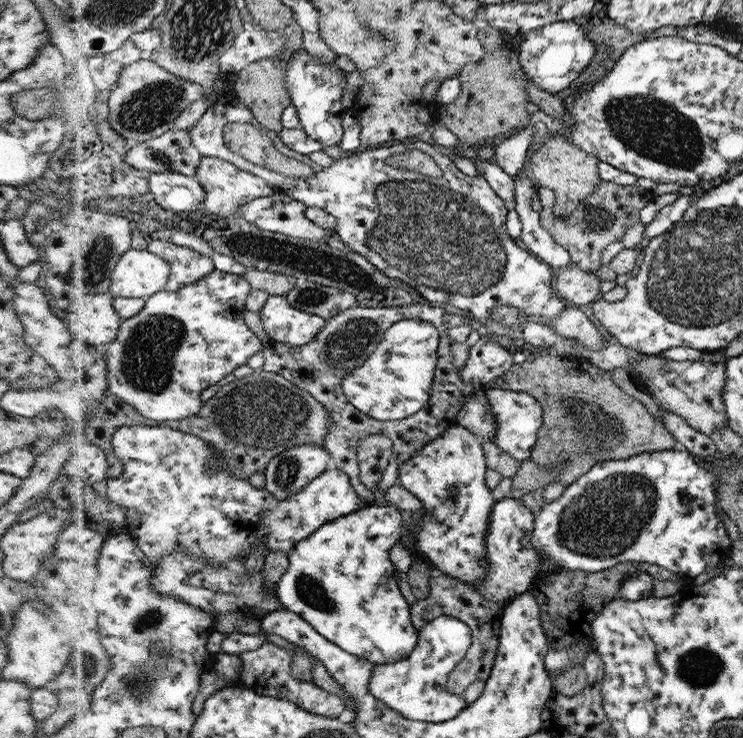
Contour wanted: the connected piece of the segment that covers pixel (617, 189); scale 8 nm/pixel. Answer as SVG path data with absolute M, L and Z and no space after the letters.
M602 181L576 210L566 216L559 216L556 212L557 198L554 190L538 187L542 210L537 214L542 228L550 238L568 251L571 262L575 262L582 270L594 272L600 268L600 257L606 246L620 241L630 226L640 222L640 208L644 208L648 202L644 198L644 192L646 190L639 185L625 186Z

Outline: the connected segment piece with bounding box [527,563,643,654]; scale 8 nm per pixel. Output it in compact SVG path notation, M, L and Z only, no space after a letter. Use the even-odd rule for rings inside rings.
M620 563L616 567L607 568L597 573L587 573L581 570L559 570L554 576L543 578L538 575L528 588L527 594L535 596L541 604L541 617L545 624L546 638L552 644L552 650L566 650L574 644L582 644L586 654L596 650L594 635L592 635L592 619L611 601L619 596L621 582L633 572L643 571L642 563Z

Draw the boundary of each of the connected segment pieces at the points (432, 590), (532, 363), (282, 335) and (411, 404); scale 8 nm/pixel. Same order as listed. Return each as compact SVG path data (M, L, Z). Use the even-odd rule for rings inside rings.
M434 573L429 580L429 595L425 599L417 600L412 609L414 628L419 628L419 630L439 616L449 616L461 620L470 627L472 644L469 648L469 653L450 673L449 680L446 681L447 691L461 696L462 692L476 680L484 682L488 680L488 676L490 676L490 672L494 668L494 660L496 659L496 654L498 654L498 646L501 639L500 618L502 618L505 611L505 606L502 603L499 604L484 598L471 585L463 583L454 577L449 577L442 573Z
M542 353L522 364L513 365L502 376L490 382L489 388L507 391L522 391L538 399L544 410L544 423L540 430L530 460L541 467L553 471L565 463L558 481L565 486L572 484L579 476L585 475L596 463L608 460L626 460L644 452L660 452L672 450L676 444L673 434L666 430L660 422L652 418L646 408L620 390L608 371L598 368L593 362L577 356L559 356L552 353Z
M271 296L261 315L272 340L292 346L312 342L326 324L323 316L294 308L287 296Z
M400 319L386 331L376 350L362 366L346 373L341 383L345 395L358 410L375 419L401 419L418 412L428 402L440 358L438 330L432 323Z

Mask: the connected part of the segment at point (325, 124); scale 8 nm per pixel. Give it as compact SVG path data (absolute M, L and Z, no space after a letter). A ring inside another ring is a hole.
M300 49L289 62L287 70L287 85L292 97L293 104L298 110L300 126L316 140L320 140L323 146L334 146L341 142L342 138L342 114L340 112L340 102L342 102L342 90L346 84L346 74L336 66L335 63L323 63L320 56L310 54L308 50Z

